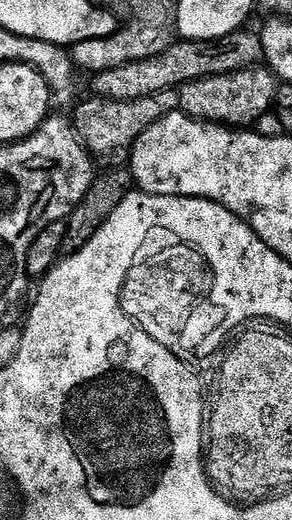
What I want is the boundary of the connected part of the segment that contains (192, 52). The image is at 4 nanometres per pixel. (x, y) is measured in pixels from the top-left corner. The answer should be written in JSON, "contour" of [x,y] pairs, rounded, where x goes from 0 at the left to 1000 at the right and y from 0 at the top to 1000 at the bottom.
{"contour":[[[877,58],[795,60],[747,75],[640,75],[596,79],[582,90],[541,96],[534,104],[476,117],[425,121],[418,129],[384,129],[336,137],[315,146],[322,185],[394,194],[486,190],[548,175],[616,171],[634,160],[716,144],[777,142],[860,129],[897,119],[894,69]]]}

